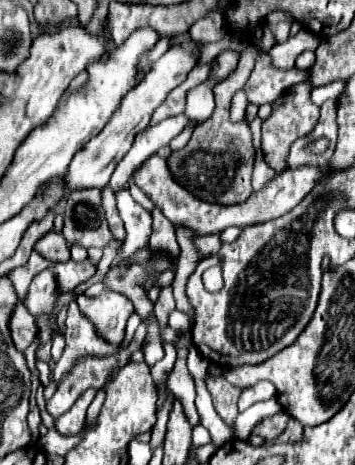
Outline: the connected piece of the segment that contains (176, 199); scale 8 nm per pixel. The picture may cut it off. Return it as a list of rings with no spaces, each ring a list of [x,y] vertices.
[[[151,157],[135,173],[135,185],[163,211],[163,215],[171,223],[181,223],[181,225],[193,227],[199,235],[209,235],[209,233],[219,233],[219,231],[223,231],[225,227],[231,227],[231,225],[265,223],[269,219],[285,215],[297,203],[301,203],[301,199],[305,195],[309,195],[309,191],[313,191],[313,187],[317,185],[317,179],[321,179],[321,175],[325,175],[325,171],[321,171],[321,167],[301,165],[297,169],[289,169],[289,171],[285,171],[281,175],[275,175],[275,179],[263,191],[259,191],[257,195],[249,197],[245,203],[239,203],[239,205],[217,205],[217,203],[205,203],[205,201],[197,199],[195,195],[191,195],[189,191],[185,191],[169,175],[167,163],[161,157]]]

